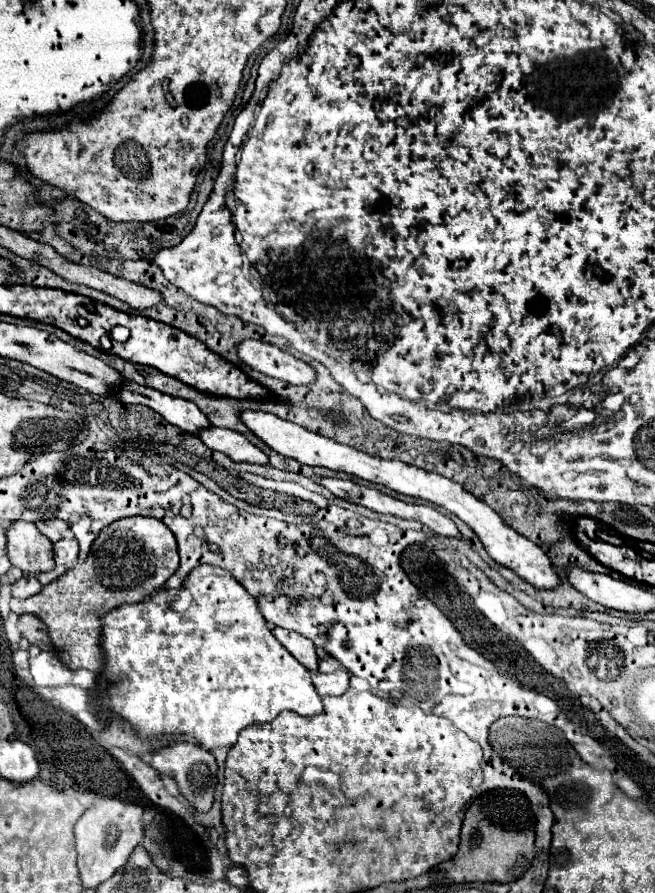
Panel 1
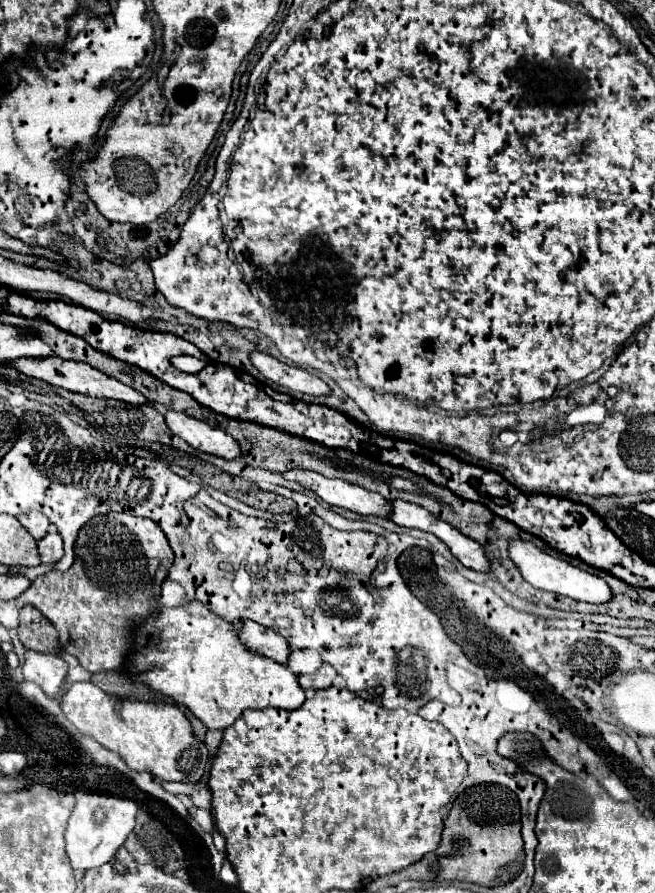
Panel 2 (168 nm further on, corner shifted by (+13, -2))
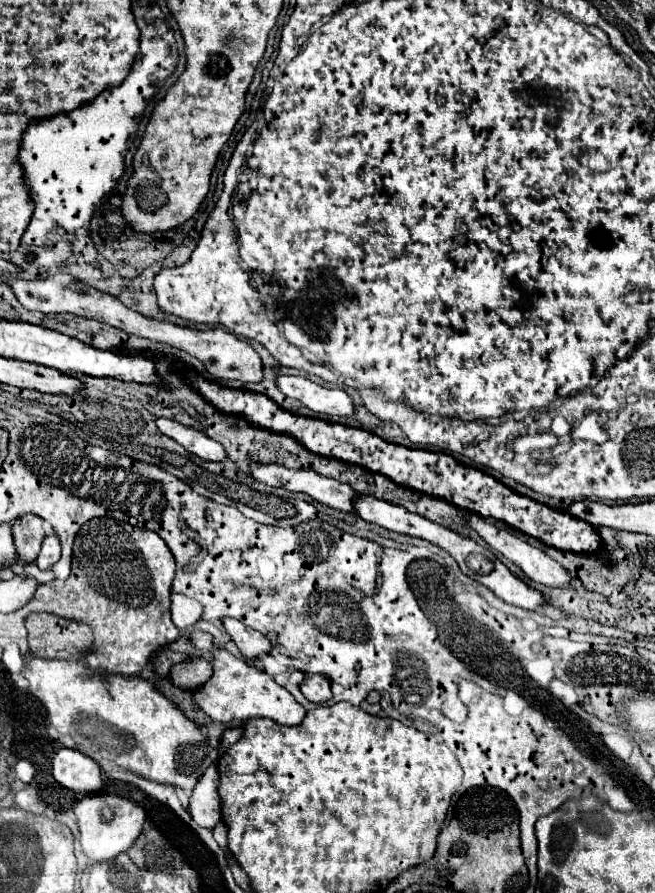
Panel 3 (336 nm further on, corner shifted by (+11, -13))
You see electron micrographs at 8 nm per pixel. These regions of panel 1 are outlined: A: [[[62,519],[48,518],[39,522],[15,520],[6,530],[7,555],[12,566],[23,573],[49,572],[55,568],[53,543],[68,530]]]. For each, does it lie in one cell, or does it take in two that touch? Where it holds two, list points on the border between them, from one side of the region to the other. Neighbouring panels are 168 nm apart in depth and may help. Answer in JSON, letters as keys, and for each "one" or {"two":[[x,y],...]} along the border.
{"A":{"two":[[35,523],[36,527],[52,543]]}}

